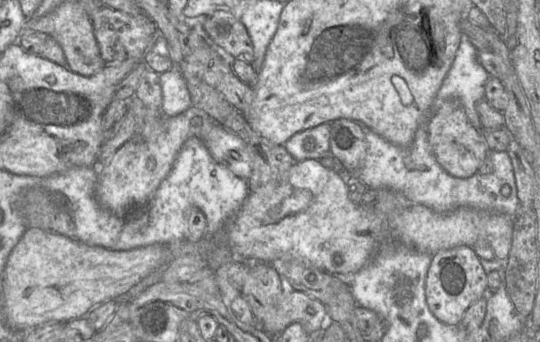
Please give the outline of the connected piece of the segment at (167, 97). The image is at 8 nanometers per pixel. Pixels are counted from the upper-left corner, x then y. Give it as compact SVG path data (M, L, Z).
M173 66L159 75L162 89L161 113L164 117L174 117L192 106L187 84L178 67Z

